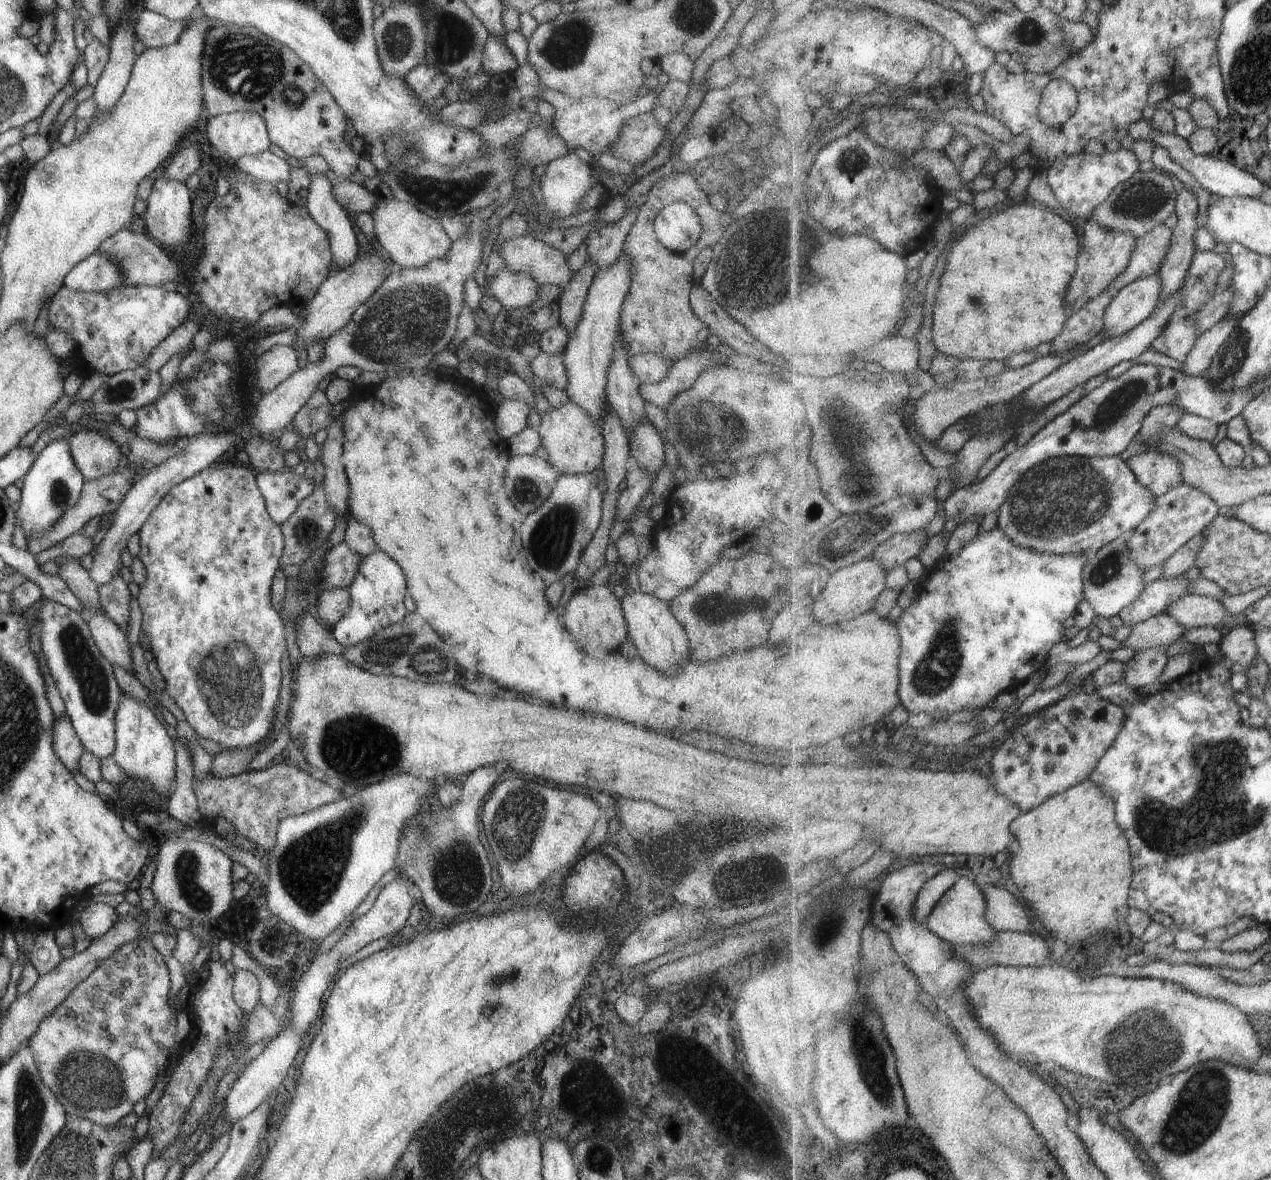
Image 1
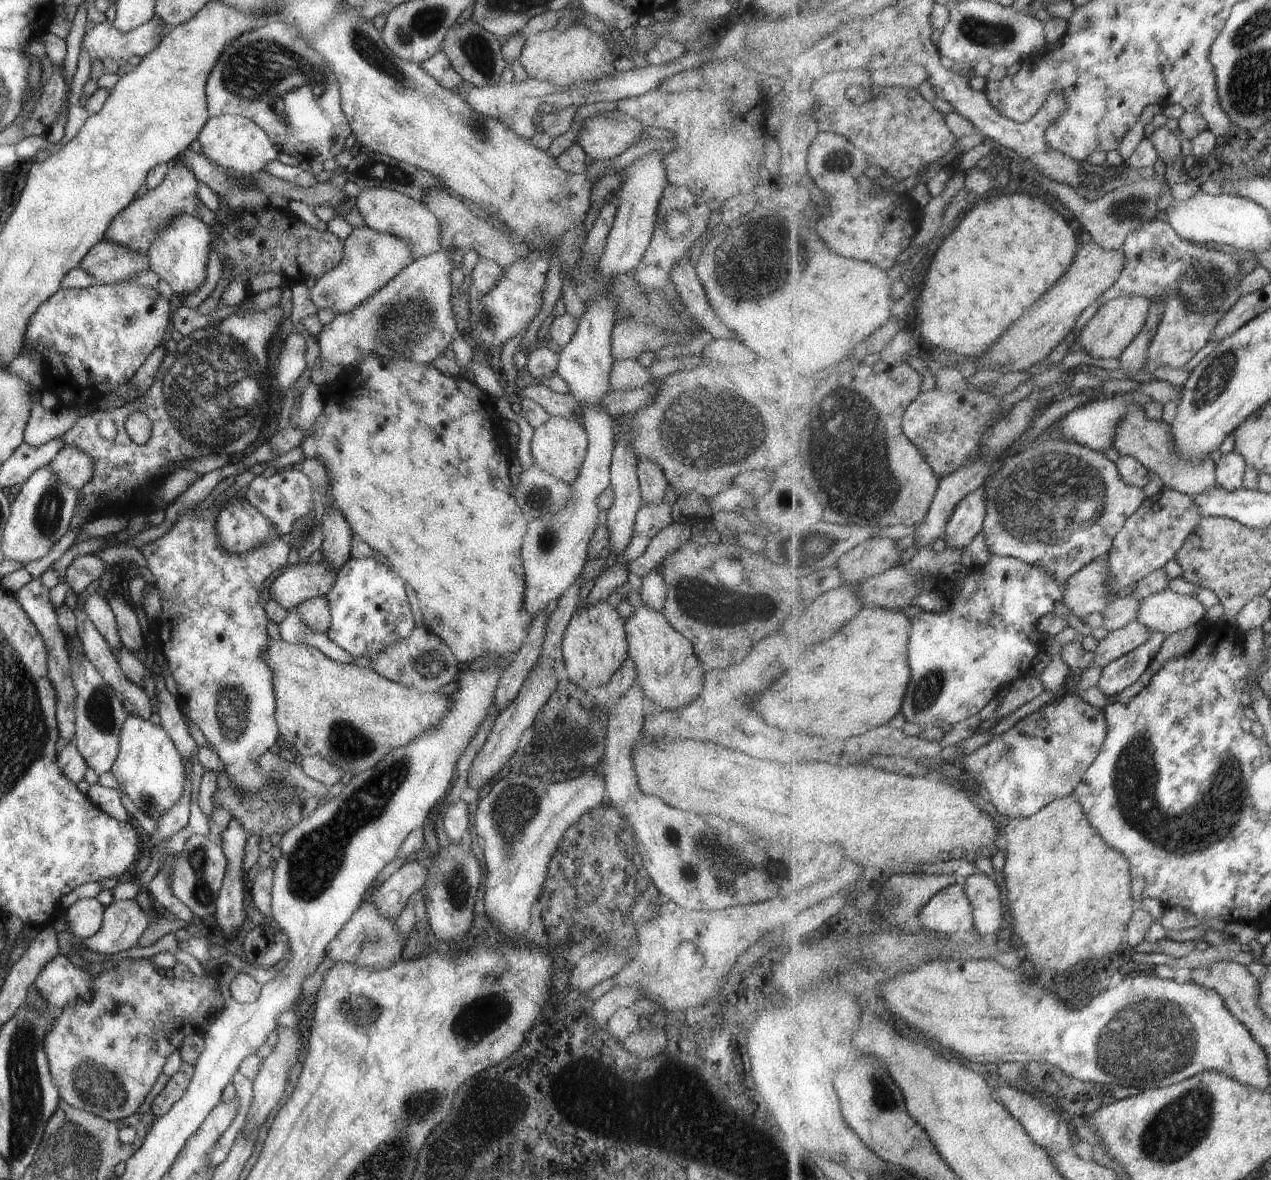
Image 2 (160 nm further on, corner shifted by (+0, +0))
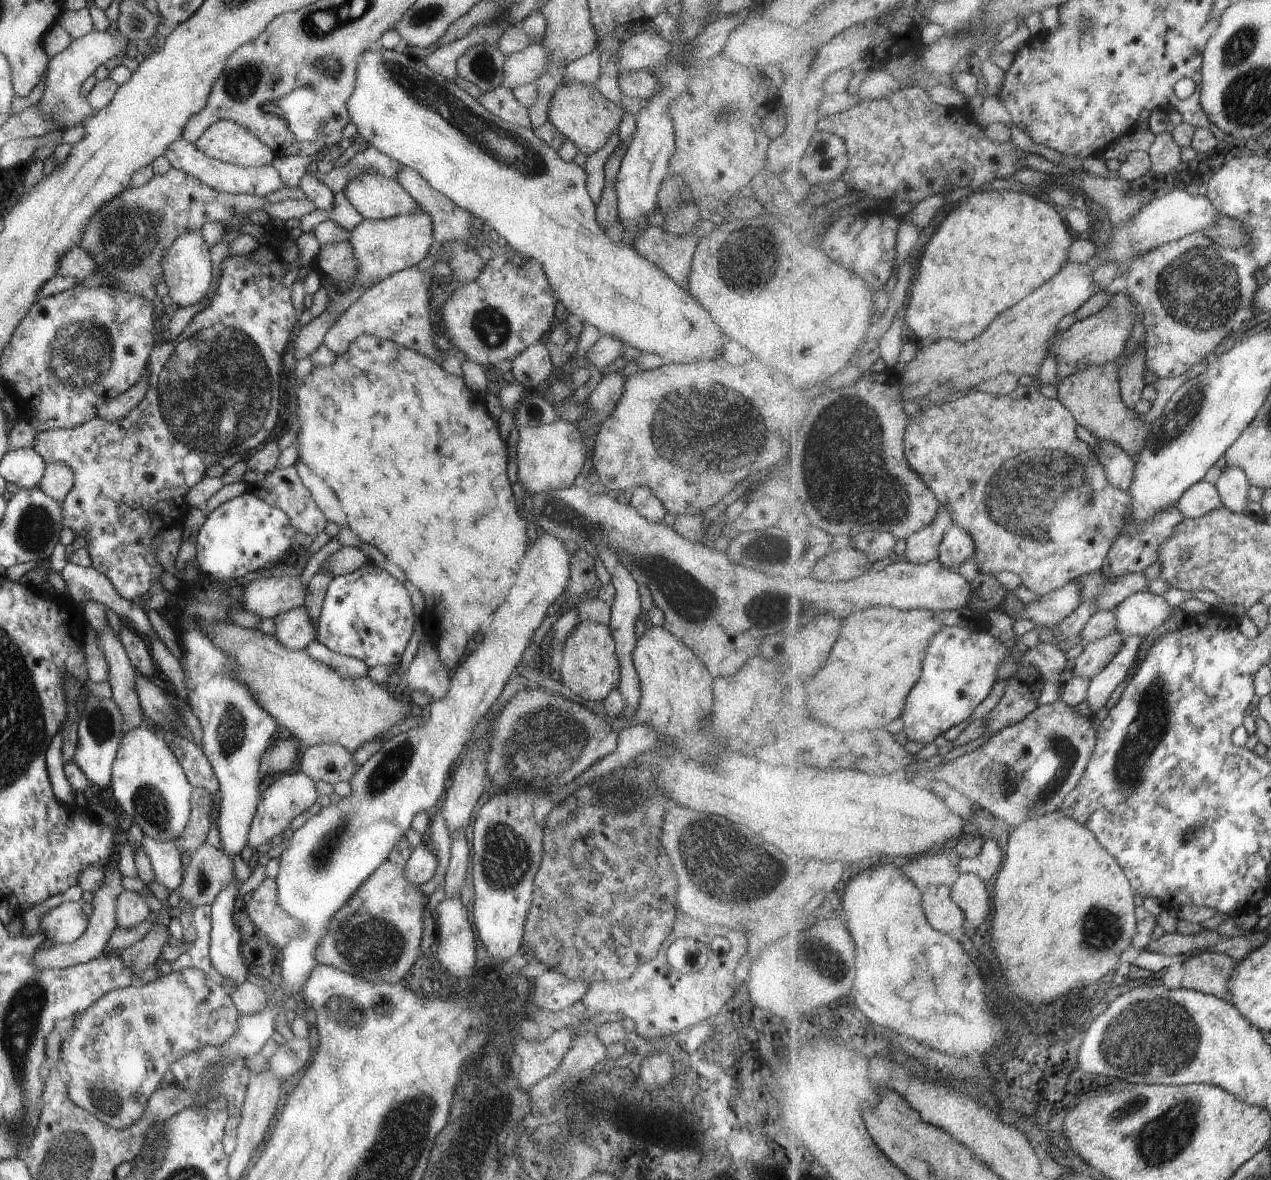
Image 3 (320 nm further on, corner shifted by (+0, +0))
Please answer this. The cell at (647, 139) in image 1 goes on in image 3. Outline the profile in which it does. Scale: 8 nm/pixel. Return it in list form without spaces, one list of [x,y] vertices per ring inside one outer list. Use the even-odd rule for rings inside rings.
[[[572,81],[558,85],[554,90],[548,102],[546,117],[565,139],[572,141],[579,152],[590,155],[600,149],[609,134],[618,127],[622,112],[600,95],[594,84]]]

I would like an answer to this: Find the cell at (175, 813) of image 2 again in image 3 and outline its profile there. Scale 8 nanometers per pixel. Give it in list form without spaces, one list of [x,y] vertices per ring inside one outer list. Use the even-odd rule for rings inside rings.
[[[143,834],[141,852],[149,858],[153,879],[171,894],[182,880],[180,854],[173,840],[153,840]]]

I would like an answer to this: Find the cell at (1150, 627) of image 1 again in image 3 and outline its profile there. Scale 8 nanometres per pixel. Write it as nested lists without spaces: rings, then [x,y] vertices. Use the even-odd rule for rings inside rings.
[[[1113,632],[1104,639],[1092,642],[1084,647],[1083,652],[1072,661],[1074,676],[1092,679],[1097,676],[1115,658],[1122,647],[1119,632]]]

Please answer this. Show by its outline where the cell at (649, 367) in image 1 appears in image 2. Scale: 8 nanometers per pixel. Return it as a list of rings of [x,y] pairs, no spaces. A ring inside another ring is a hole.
[[[624,359],[615,361],[611,366],[609,374],[610,391],[634,390],[642,388],[648,381],[652,380],[647,369],[635,360]]]

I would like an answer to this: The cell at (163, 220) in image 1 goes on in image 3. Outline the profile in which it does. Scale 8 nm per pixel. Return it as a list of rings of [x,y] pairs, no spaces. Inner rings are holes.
[[[186,232],[179,235],[165,251],[160,260],[162,280],[168,288],[168,295],[179,307],[199,302],[209,288],[211,280],[211,262],[209,261],[210,246],[203,240],[201,233]]]

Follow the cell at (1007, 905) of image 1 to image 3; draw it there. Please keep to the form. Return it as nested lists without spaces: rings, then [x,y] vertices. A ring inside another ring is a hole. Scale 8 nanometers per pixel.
[[[963,873],[952,886],[952,896],[963,909],[967,923],[981,926],[993,912],[993,896],[985,881],[975,873]]]

